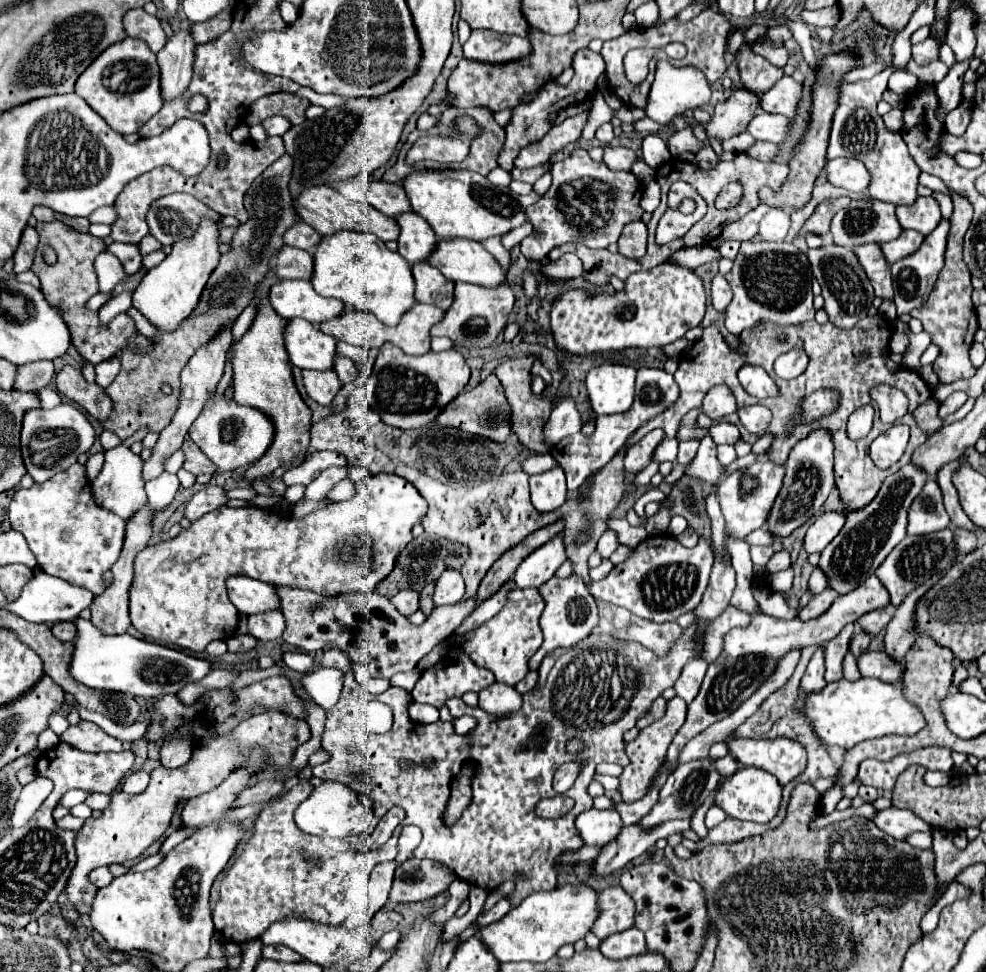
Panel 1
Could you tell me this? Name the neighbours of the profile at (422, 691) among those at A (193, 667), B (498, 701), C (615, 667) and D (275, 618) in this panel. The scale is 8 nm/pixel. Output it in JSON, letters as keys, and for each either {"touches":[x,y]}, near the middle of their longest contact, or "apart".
{"A":"apart","B":{"touches":[487,687]},"C":{"touches":[451,697]},"D":"apart"}

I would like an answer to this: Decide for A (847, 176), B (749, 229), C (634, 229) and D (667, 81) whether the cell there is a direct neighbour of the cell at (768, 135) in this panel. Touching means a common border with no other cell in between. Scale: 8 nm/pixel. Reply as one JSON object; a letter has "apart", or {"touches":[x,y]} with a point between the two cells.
{"A":"apart","B":"apart","C":"apart","D":"apart"}

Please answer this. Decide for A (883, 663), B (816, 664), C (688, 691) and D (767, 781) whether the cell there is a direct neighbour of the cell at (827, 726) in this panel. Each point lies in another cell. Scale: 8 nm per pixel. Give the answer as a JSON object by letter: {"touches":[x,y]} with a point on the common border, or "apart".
{"A":{"touches":[880,679]},"B":{"touches":[813,691]},"C":"apart","D":"apart"}

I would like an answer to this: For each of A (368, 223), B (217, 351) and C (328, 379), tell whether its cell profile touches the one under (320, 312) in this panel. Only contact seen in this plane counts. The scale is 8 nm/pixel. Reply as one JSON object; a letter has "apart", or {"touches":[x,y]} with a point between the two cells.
{"A":"apart","B":"apart","C":"apart"}

